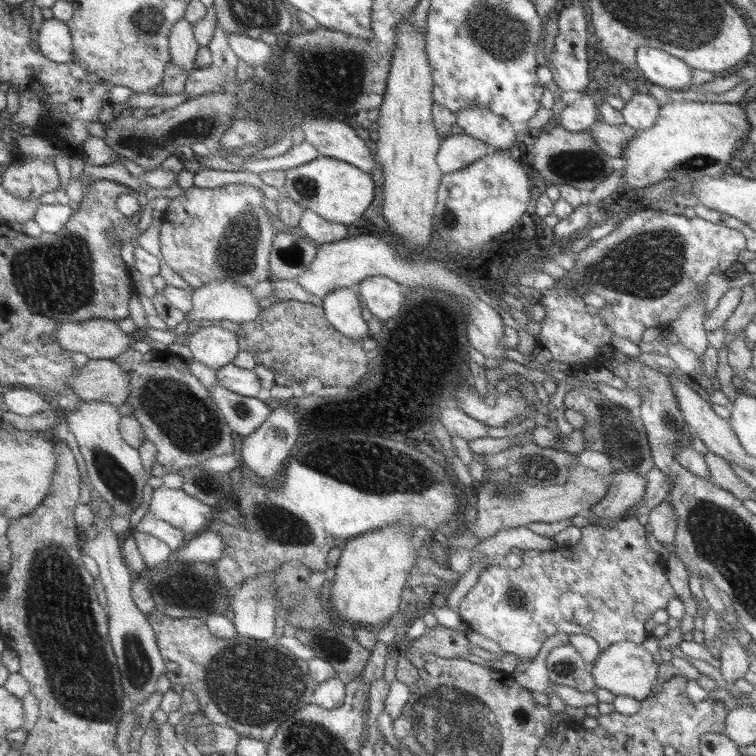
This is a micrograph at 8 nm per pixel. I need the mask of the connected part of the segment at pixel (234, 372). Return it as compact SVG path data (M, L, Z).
M232 363L217 371L217 376L219 384L242 396L258 398L265 395L262 380L254 370L246 370Z

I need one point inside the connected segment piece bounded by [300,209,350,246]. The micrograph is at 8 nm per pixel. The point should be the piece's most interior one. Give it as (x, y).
(322, 231)

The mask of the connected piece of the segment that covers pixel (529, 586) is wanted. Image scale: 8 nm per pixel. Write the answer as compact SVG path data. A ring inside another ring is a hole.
M626 516L618 524L613 524L613 526L609 526L609 528L603 528L595 524L584 526L581 528L580 540L572 547L560 547L555 548L553 551L546 552L524 551L522 566L518 566L518 568L510 568L506 565L496 563L495 566L491 566L487 570L482 571L482 574L479 574L476 584L468 591L468 594L460 600L457 612L469 624L469 628L474 629L478 634L482 634L482 636L486 638L490 638L490 640L494 640L504 652L518 656L523 664L531 661L537 655L540 646L546 638L552 636L555 632L565 632L569 634L582 633L591 636L599 644L602 651L610 645L622 641L642 644L642 642L647 639L644 623L650 620L654 612L666 608L668 601L672 597L680 598L675 594L672 585L668 582L665 573L667 569L666 561L662 556L659 556L652 550L648 541L646 541L646 534L644 525L639 523L635 516Z

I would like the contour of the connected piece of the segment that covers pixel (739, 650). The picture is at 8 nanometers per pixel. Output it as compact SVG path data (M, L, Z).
M730 631L725 643L720 647L720 674L724 682L732 683L743 678L750 666L750 657L744 651L744 647Z

